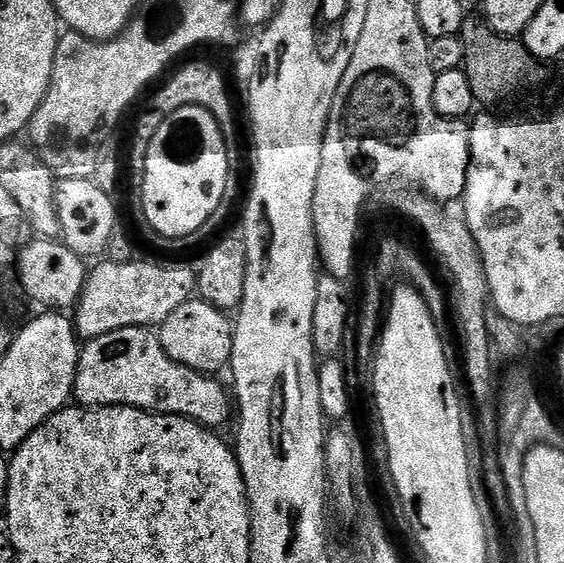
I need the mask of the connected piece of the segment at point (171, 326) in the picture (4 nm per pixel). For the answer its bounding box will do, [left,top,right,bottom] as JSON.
[158,300,233,375]

